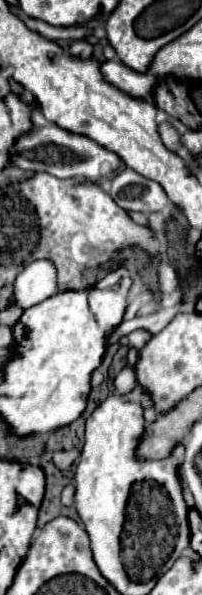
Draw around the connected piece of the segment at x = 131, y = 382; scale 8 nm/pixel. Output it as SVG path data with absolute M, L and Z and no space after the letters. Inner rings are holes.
M123 368L119 374L117 374L117 378L113 380L113 384L115 384L115 392L117 394L131 394L133 392L133 388L135 388L135 384L137 384L137 380L135 380L135 372L133 372L133 368Z

